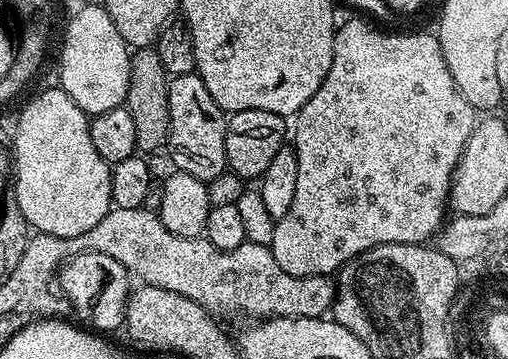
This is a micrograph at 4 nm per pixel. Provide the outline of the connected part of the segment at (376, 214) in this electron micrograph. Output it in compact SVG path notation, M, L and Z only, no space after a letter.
M350 20L343 28L341 25L334 34L332 66L328 66L328 74L324 82L320 82L320 90L316 90L316 94L312 94L312 98L304 102L304 106L292 120L292 147L296 154L296 162L300 166L296 177L296 195L292 197L292 210L288 210L284 218L276 221L274 237L268 245L276 262L280 262L280 270L284 270L289 276L330 276L337 273L349 260L355 260L360 253L372 250L376 246L426 244L429 236L430 239L437 237L447 219L450 182L454 178L454 171L460 162L464 146L474 133L476 123L474 111L475 105L460 94L444 62L442 47L433 31L381 32L380 29L373 28L362 20Z

